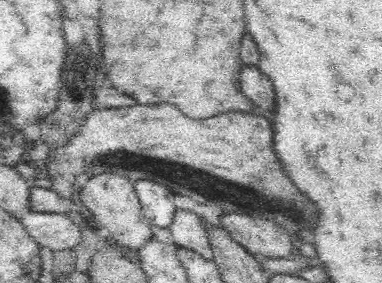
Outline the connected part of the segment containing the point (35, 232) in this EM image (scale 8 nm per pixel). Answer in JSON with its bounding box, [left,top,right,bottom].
[19,212,81,249]

